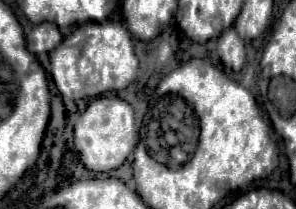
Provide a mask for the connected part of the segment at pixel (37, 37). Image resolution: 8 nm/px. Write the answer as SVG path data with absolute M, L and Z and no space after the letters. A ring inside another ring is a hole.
M45 22L39 24L31 30L31 34L27 36L27 48L33 54L41 54L41 52L51 52L51 48L55 48L61 42L61 32L55 24Z

